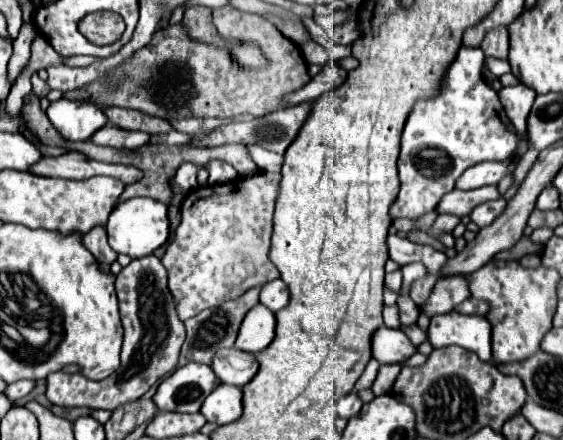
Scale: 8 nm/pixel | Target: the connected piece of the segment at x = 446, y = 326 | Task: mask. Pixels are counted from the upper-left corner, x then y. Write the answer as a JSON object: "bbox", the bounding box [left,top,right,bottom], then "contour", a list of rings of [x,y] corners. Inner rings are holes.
{"bbox":[428,312,492,362],"contour":[[[460,312],[434,316],[428,328],[428,340],[434,348],[456,344],[476,352],[482,362],[492,360],[490,324],[484,316],[466,316]],[[430,332],[432,332],[432,340],[430,340]]]}

